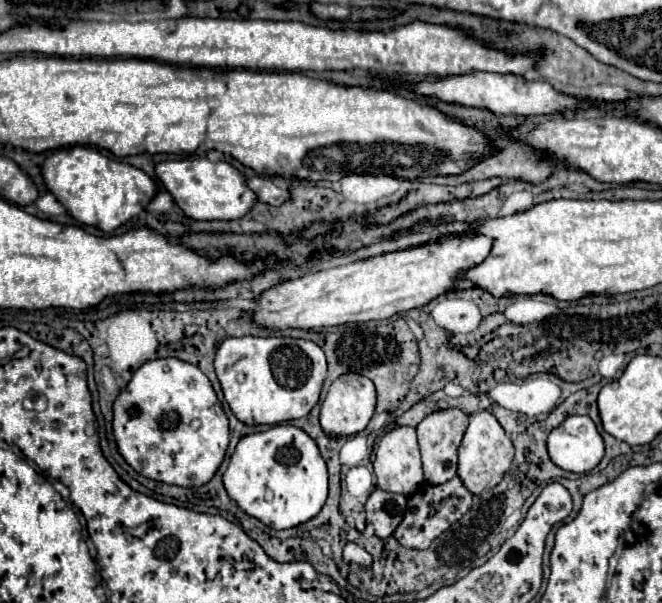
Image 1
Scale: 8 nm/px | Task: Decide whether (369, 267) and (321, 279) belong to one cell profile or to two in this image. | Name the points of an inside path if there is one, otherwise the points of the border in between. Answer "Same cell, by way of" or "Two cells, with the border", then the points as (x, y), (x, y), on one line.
Same cell, by way of (345, 271)

